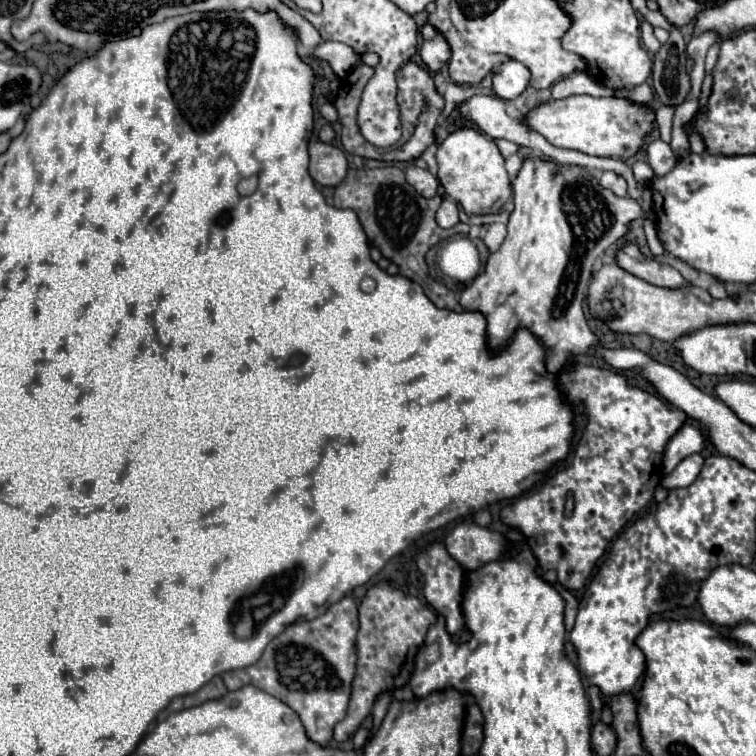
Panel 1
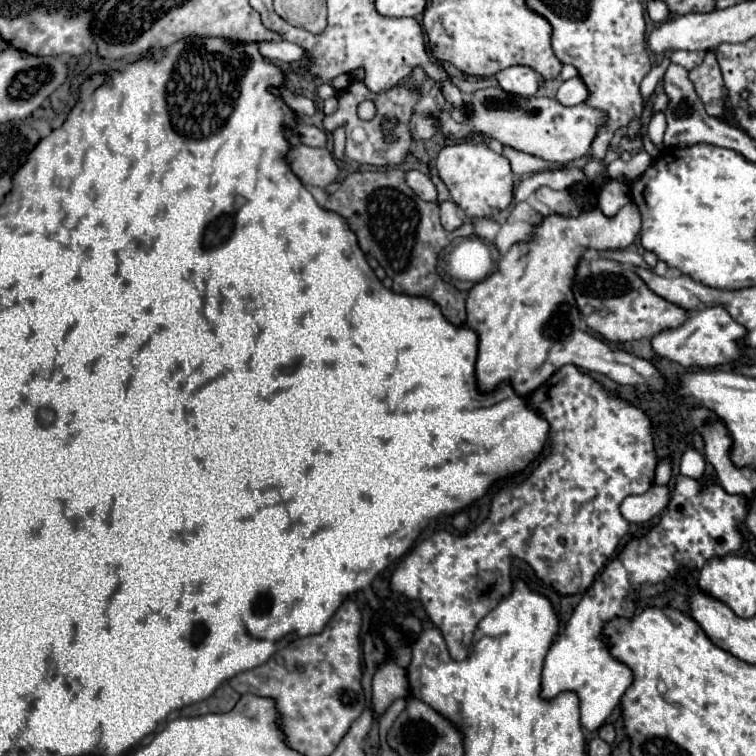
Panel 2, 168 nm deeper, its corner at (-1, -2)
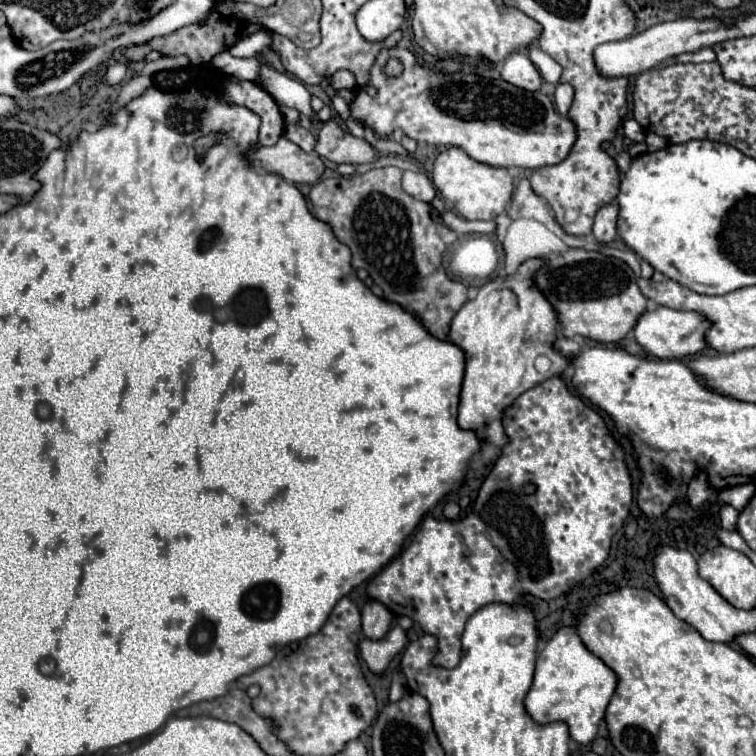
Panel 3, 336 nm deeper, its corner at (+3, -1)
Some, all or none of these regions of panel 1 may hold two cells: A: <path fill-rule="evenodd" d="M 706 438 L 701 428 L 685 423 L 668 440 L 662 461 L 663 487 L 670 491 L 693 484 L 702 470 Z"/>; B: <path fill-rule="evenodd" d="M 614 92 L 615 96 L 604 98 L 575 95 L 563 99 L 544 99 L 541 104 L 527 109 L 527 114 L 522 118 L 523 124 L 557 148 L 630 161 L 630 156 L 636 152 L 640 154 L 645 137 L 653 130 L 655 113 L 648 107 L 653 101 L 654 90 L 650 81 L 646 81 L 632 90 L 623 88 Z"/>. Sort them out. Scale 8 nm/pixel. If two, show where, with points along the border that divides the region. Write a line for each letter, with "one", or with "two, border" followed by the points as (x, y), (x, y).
A: two, border (701, 453), (697, 452), (686, 455), (663, 477)
B: two, border (615, 96), (626, 97), (648, 106)

